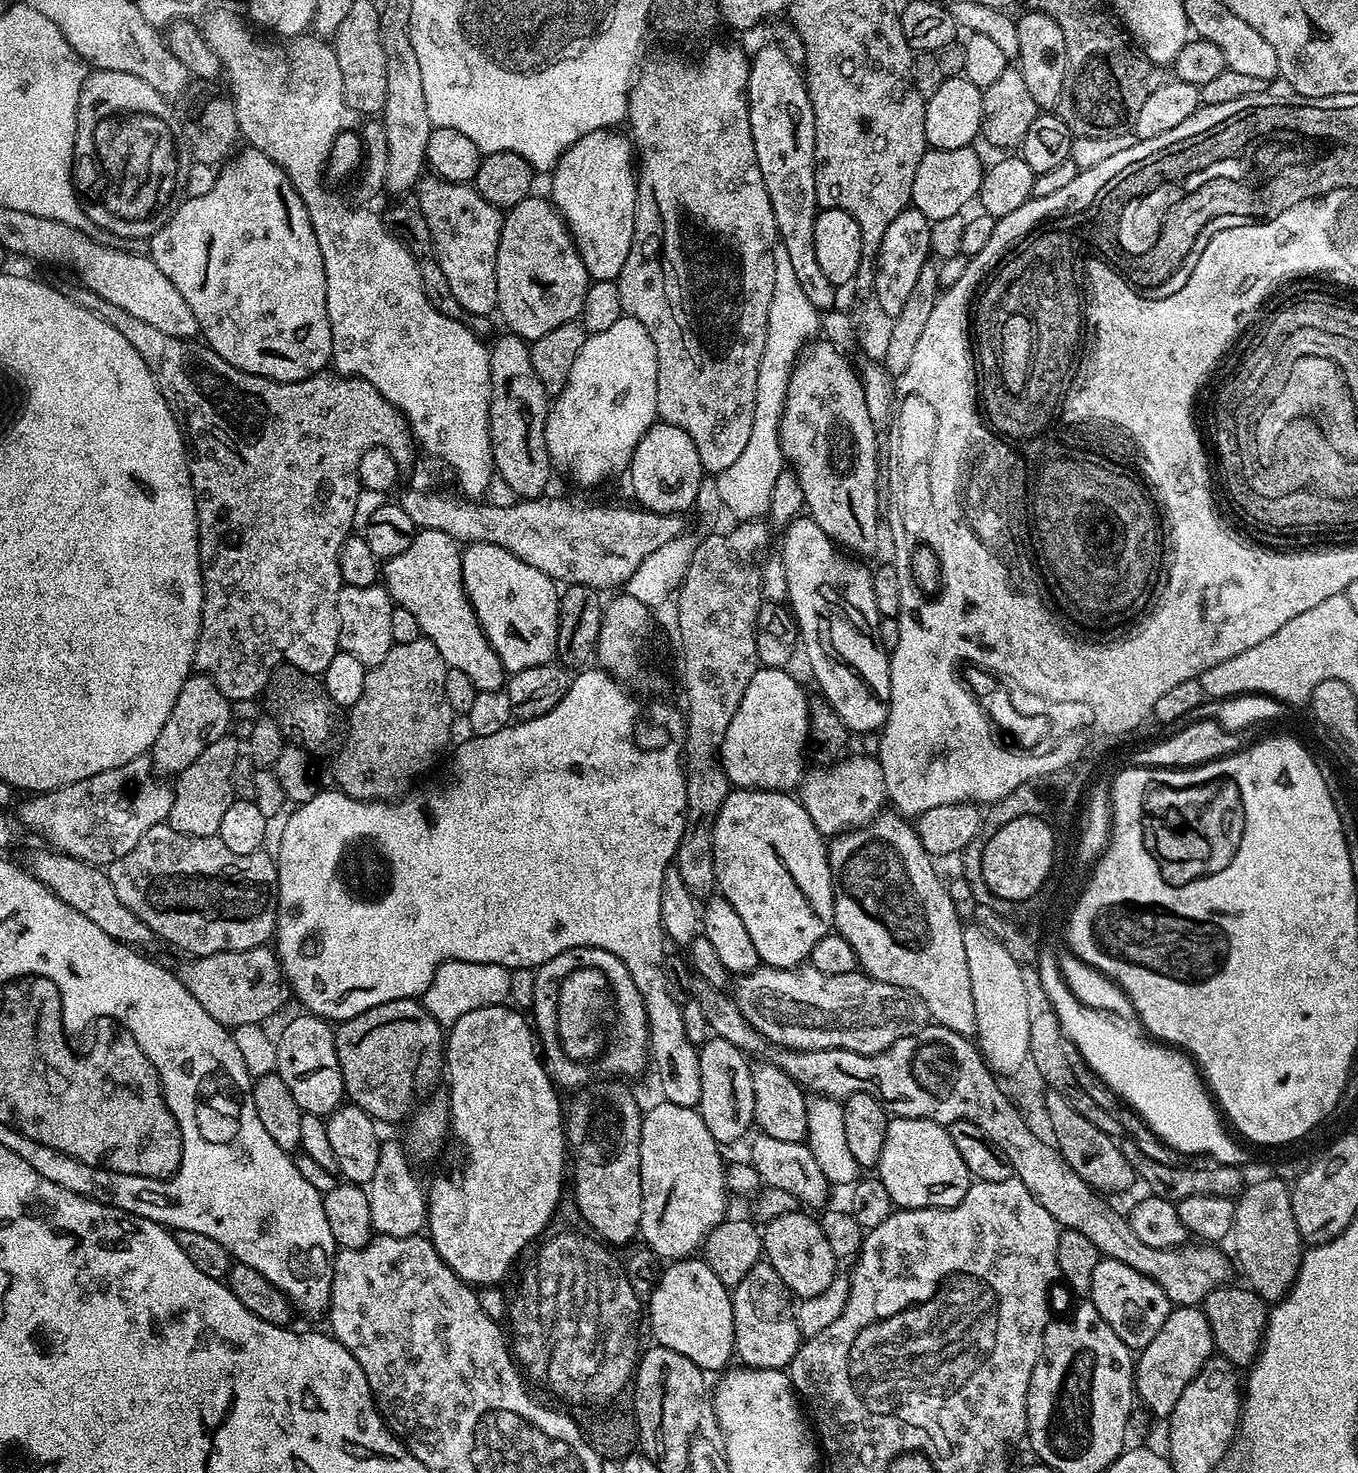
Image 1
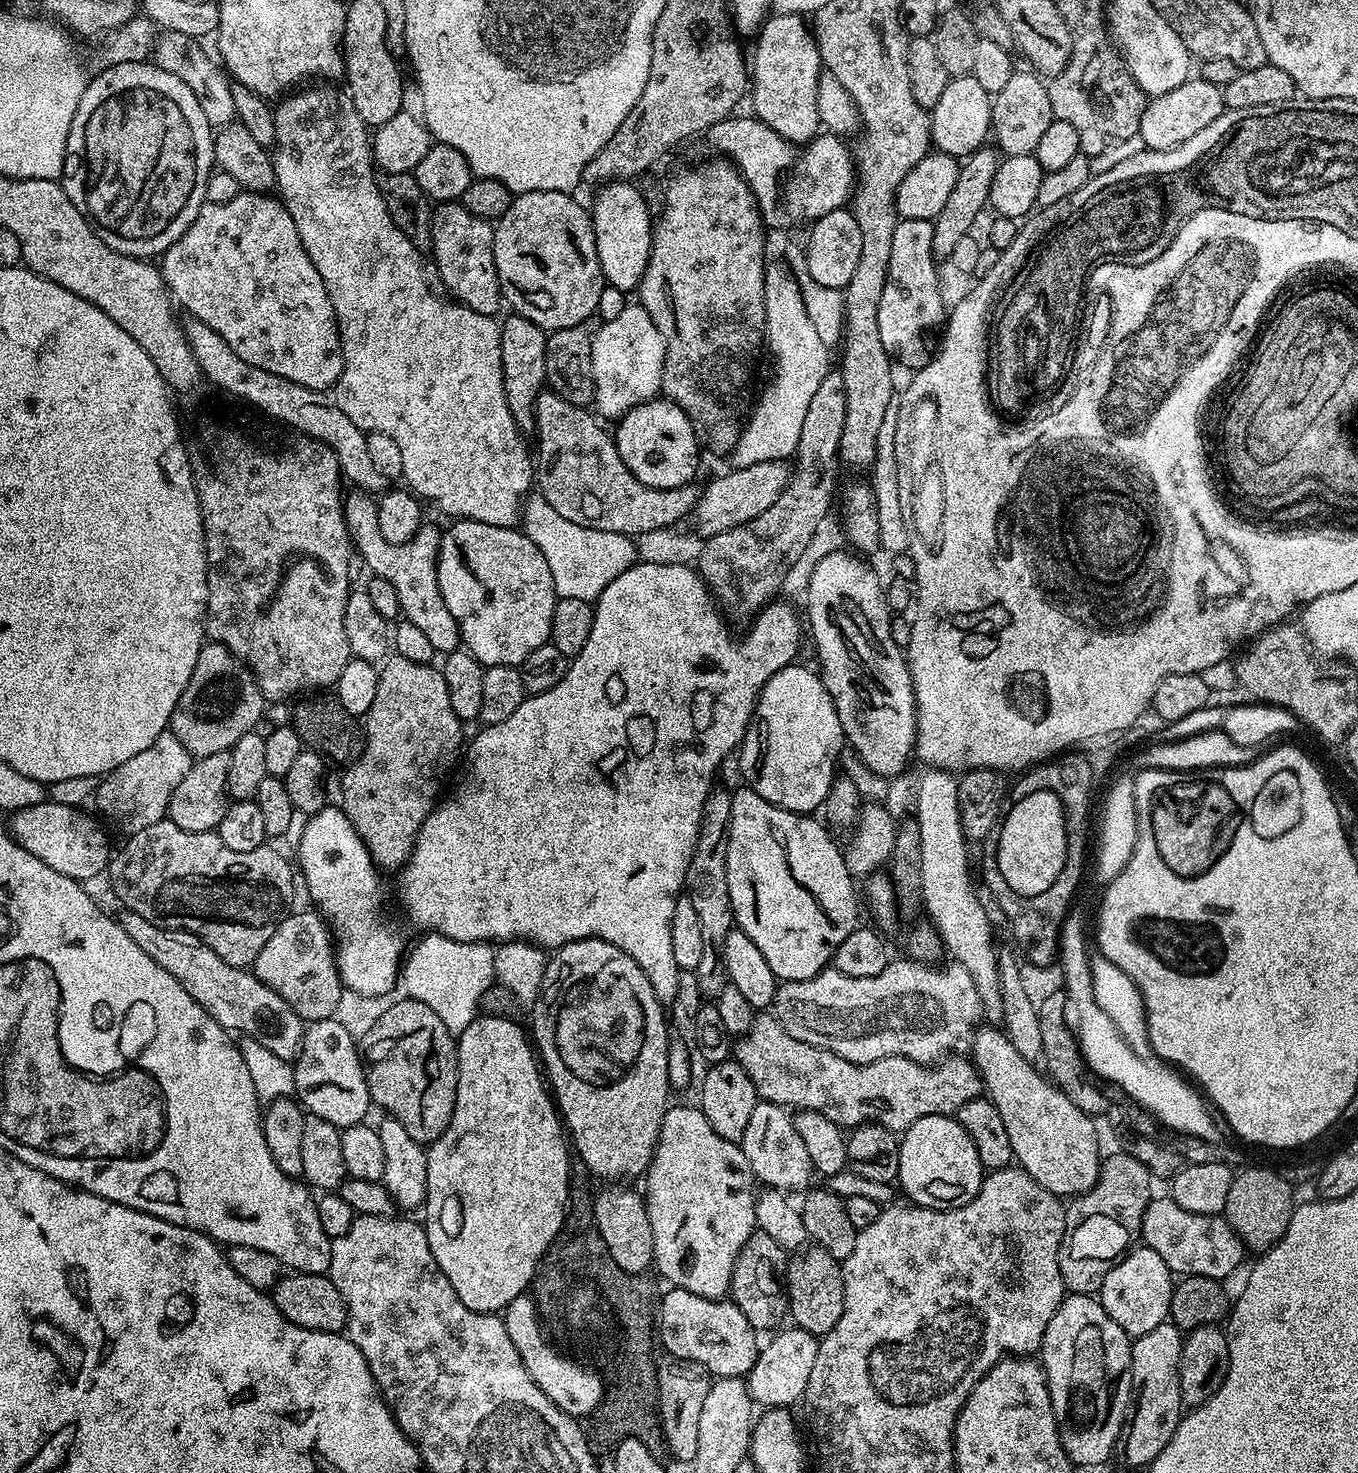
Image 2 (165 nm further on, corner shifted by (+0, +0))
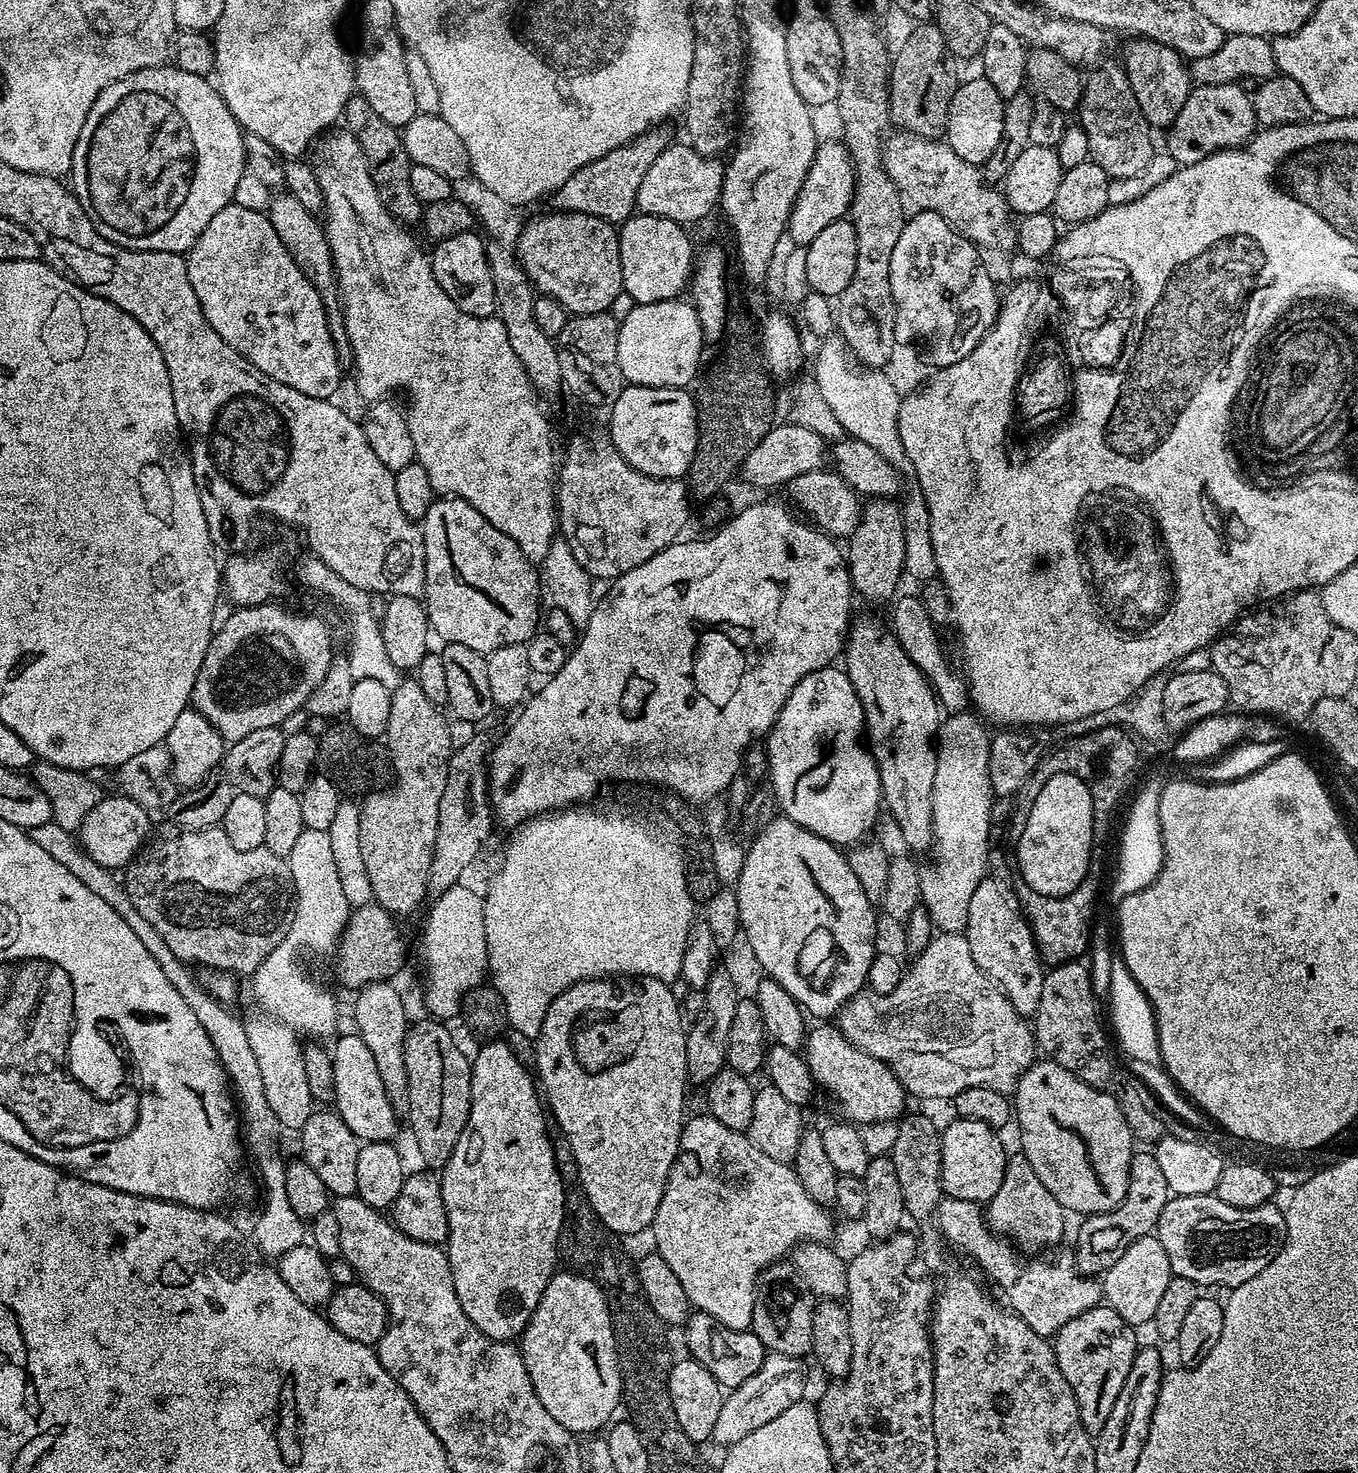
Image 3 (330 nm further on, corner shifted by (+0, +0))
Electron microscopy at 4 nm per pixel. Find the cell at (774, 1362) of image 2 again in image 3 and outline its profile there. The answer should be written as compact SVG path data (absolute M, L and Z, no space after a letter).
M768 1352L758 1374L746 1378L746 1382L742 1382L725 1395L722 1410L718 1413L718 1422L714 1422L711 1443L731 1446L742 1442L746 1434L754 1434L758 1426L766 1426L766 1422L778 1418L782 1410L788 1410L790 1406L801 1403L805 1399L804 1363L799 1356Z

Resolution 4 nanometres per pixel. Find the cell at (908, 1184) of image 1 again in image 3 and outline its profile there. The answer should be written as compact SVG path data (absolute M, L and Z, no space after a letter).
M953 1119L953 1124L943 1125L940 1134L940 1154L942 1164L940 1166L940 1187L944 1196L969 1200L981 1206L987 1205L988 1201L998 1194L998 1186L1002 1186L1004 1172L1008 1168L1009 1153L1004 1152L1004 1144L999 1140L997 1129L986 1126L984 1122L973 1120Z

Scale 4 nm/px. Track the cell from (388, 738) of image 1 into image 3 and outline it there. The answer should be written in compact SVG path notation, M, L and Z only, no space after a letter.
M416 679L403 680L392 688L386 733L390 772L393 777L396 775L396 781L363 797L360 825L356 828L360 864L372 887L371 899L397 918L418 911L428 896L428 871L438 834L438 806L446 791L446 774L454 751L450 720L441 705L426 698Z

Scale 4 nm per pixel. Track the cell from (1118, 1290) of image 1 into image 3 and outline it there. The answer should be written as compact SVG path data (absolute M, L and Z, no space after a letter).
M1154 1234L1143 1236L1121 1252L1119 1258L1103 1272L1103 1303L1112 1308L1118 1314L1118 1318L1122 1318L1130 1325L1151 1325L1154 1310L1158 1310L1158 1301L1162 1299L1166 1286L1170 1286L1172 1277L1170 1258L1166 1258L1166 1250L1162 1250L1162 1242L1158 1242Z

